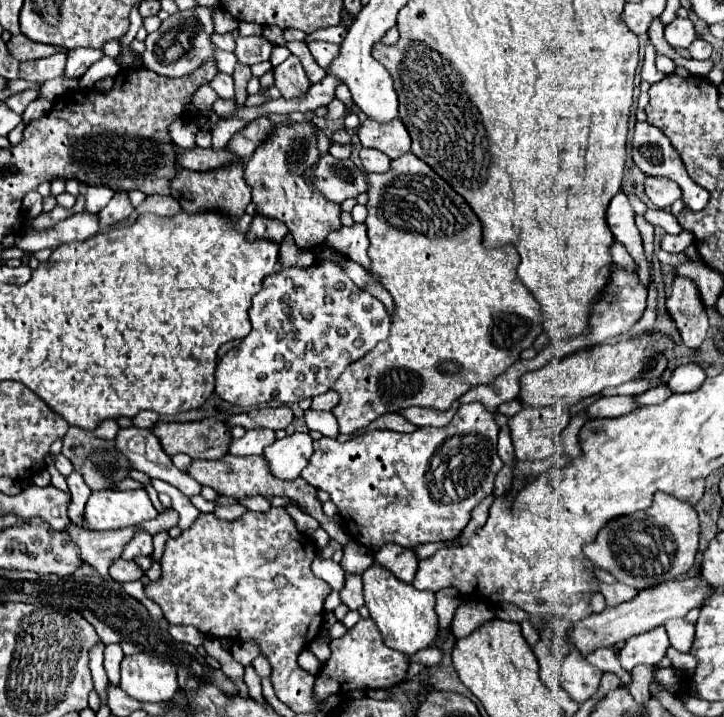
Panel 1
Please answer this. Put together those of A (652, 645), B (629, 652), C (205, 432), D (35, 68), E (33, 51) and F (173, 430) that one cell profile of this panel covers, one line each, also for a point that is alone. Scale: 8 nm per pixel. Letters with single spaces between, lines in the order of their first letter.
A B
C F
D
E

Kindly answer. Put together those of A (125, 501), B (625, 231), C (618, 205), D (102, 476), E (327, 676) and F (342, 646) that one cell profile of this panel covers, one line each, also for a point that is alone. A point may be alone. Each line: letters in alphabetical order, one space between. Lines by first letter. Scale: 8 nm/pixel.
A
B C
D
E F

